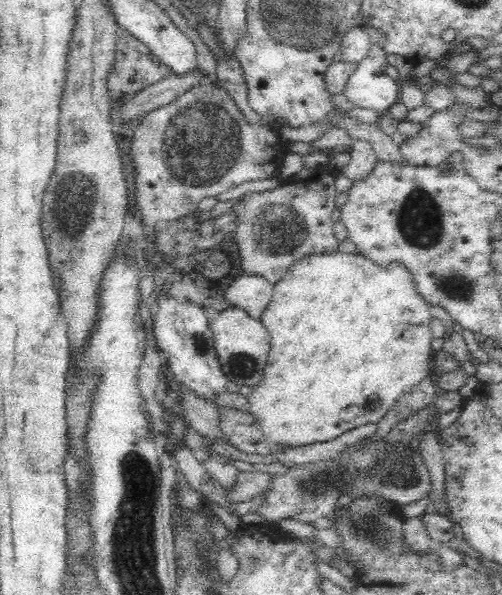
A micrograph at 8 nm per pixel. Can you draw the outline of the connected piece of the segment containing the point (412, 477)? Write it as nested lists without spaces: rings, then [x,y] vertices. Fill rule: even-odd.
[[[412,432],[409,435],[409,441],[398,442],[398,444],[390,444],[385,438],[380,438],[374,442],[371,440],[365,444],[363,449],[357,449],[358,442],[350,446],[349,449],[338,453],[334,459],[324,459],[316,463],[303,463],[292,466],[281,474],[274,474],[268,482],[268,486],[262,490],[265,493],[265,501],[259,506],[258,513],[264,516],[268,522],[279,522],[283,519],[292,519],[304,524],[314,523],[323,516],[331,516],[336,513],[339,508],[337,498],[340,493],[349,493],[352,500],[361,498],[364,495],[378,495],[381,500],[386,500],[394,506],[403,506],[422,500],[428,496],[430,492],[430,475],[424,459],[419,449],[419,442],[422,440],[423,434],[426,432]]]

